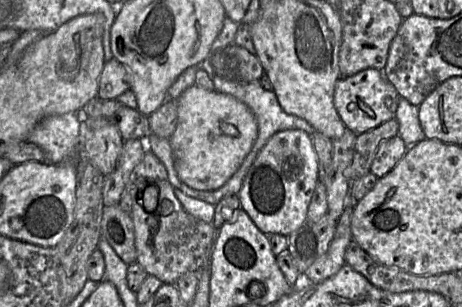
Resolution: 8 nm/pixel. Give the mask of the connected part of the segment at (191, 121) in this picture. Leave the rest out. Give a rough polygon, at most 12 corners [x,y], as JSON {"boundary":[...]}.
{"boundary":[[190,86],[170,137],[179,179],[221,188],[257,137],[246,104]]}

